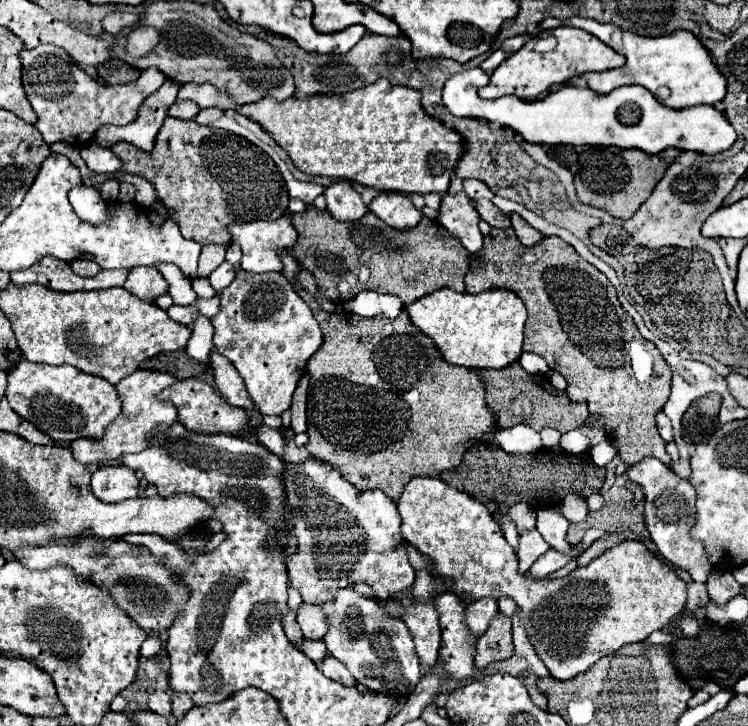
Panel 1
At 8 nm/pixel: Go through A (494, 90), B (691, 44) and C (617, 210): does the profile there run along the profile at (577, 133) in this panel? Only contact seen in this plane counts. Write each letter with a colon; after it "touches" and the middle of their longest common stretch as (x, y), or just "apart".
A: touches (520, 97)
B: touches (651, 93)
C: touches (637, 148)

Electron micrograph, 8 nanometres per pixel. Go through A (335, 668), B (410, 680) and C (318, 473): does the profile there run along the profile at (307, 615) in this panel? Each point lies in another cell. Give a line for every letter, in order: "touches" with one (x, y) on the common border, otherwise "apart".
A: apart
B: touches (325, 619)
C: touches (312, 603)

